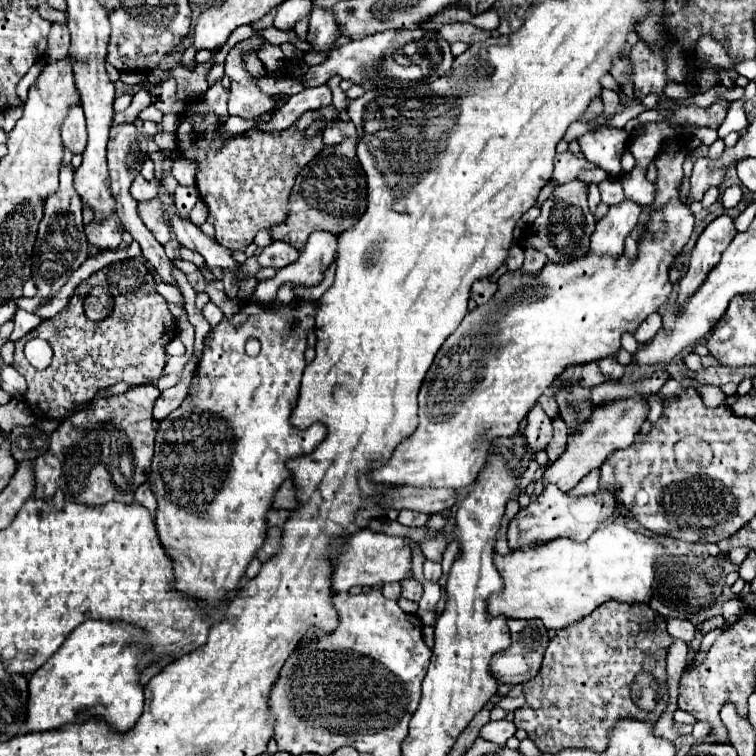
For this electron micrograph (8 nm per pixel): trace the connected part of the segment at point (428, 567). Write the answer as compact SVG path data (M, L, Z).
M424 561L424 577L428 581L438 583L438 579L442 577L442 565L436 561Z

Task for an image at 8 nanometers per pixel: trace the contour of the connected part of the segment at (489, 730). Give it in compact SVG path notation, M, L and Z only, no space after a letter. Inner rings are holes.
M502 719L502 721L488 721L482 729L480 729L480 737L498 745L504 745L512 735L516 733L516 725Z

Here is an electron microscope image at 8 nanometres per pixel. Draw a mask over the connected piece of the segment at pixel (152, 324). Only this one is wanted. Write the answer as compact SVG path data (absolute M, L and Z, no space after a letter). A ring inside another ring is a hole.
M128 259L128 261L112 263L112 265L96 271L92 275L92 279L98 279L98 287L110 289L110 295L114 299L114 309L112 309L112 313L106 319L102 319L102 321L90 321L84 315L84 297L86 297L86 291L92 289L92 285L82 283L80 287L88 287L88 289L76 289L76 293L72 295L70 303L56 317L42 321L34 331L30 331L22 339L18 339L18 345L16 345L16 351L14 351L14 367L28 381L28 393L26 393L24 399L28 403L30 411L36 413L36 415L40 415L40 417L62 419L72 407L76 407L80 403L92 401L92 397L96 395L96 391L102 389L102 387L110 387L110 385L116 385L120 381L130 383L130 385L156 383L158 377L162 375L164 359L166 359L164 345L174 337L176 325L174 325L174 319L172 319L172 315L170 315L170 311L166 307L164 297L156 293L156 289L154 289L156 287L154 275L146 269L144 261L142 259ZM36 337L48 341L50 347L54 349L54 359L52 359L50 367L46 367L44 371L34 369L26 361L26 357L24 357L24 345L26 345L26 341L36 339Z

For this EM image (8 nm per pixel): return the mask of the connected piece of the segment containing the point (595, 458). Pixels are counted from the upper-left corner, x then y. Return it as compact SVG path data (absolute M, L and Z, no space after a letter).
M640 395L630 399L618 399L602 407L596 407L590 419L570 435L568 449L564 451L564 455L558 461L554 461L550 469L544 471L542 477L544 487L554 483L558 489L564 491L574 489L592 469L598 469L610 457L610 453L614 453L616 449L626 449L634 443L640 425L646 421L646 415L648 415L648 405Z

